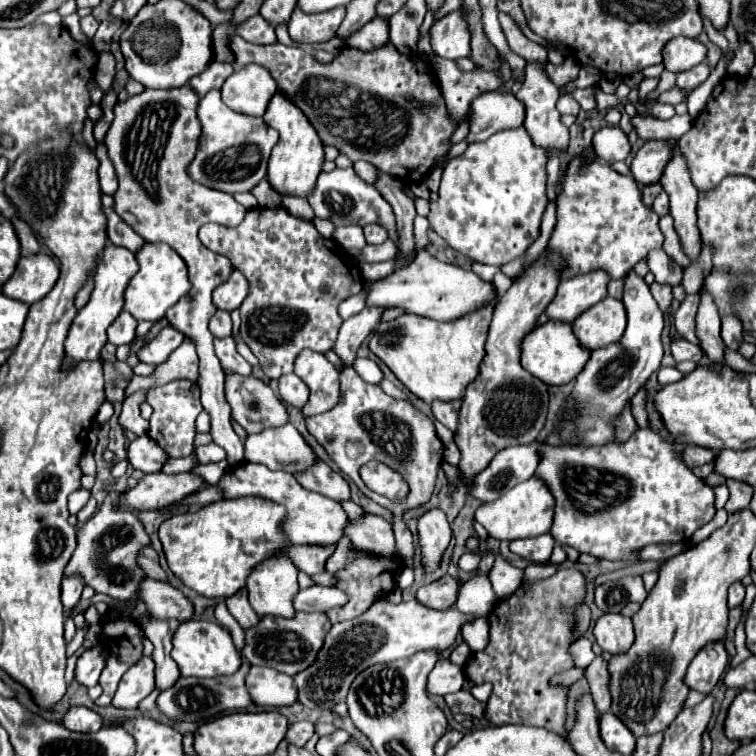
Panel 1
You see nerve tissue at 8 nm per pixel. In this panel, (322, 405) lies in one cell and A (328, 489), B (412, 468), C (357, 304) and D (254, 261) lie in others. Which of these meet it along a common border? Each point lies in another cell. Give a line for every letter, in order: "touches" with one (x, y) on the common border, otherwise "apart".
A: apart
B: touches (336, 401)
C: apart
D: touches (301, 351)

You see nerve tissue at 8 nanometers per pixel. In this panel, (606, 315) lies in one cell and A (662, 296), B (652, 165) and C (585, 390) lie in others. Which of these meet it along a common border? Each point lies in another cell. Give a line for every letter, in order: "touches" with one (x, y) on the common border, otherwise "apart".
A: apart
B: apart
C: touches (623, 332)

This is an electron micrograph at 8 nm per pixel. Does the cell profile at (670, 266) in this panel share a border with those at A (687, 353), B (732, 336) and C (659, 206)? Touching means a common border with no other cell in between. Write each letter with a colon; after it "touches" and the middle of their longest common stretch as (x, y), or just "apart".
A: apart
B: apart
C: apart

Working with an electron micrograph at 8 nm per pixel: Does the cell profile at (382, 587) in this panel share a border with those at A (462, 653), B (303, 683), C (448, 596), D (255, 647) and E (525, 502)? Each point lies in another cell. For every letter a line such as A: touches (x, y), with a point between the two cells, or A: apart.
A: apart
B: touches (360, 613)
C: apart
D: touches (329, 618)
E: apart

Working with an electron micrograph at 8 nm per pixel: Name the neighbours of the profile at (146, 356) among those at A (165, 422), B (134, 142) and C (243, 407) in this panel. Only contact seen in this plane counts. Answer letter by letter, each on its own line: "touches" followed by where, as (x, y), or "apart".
A: apart
B: touches (177, 329)
C: apart

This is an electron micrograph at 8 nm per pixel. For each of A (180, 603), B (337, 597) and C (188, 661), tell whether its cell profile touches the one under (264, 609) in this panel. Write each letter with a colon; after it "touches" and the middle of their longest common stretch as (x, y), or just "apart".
A: apart
B: touches (294, 599)
C: apart

